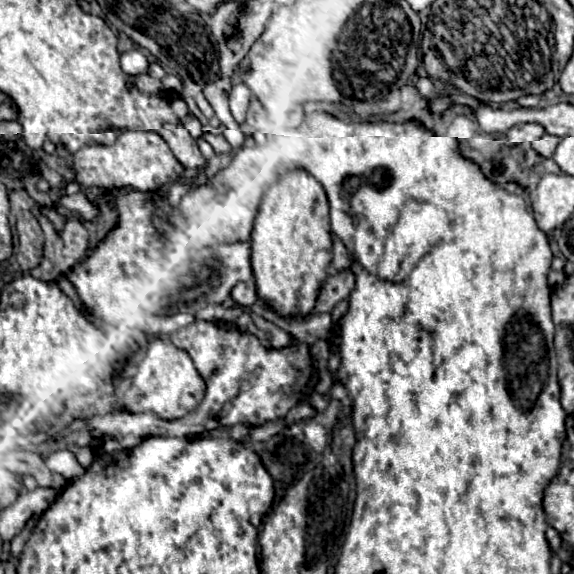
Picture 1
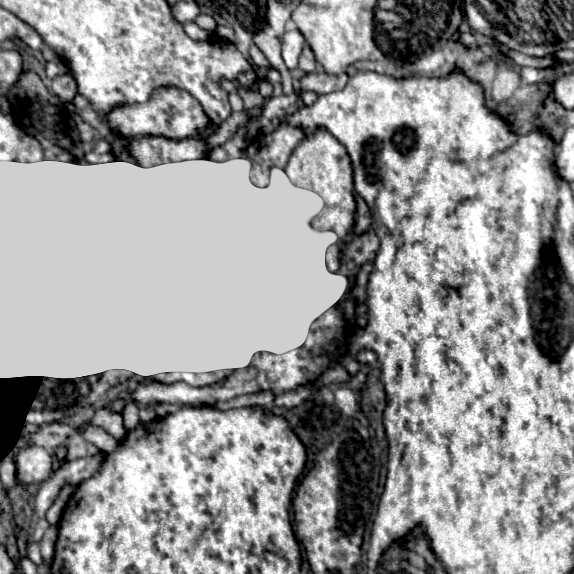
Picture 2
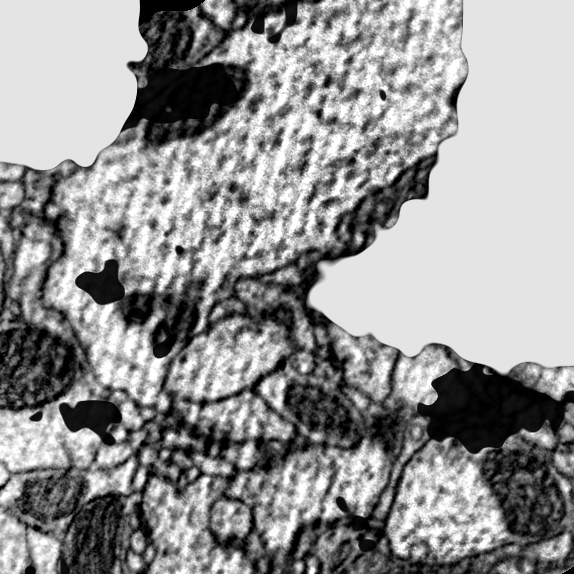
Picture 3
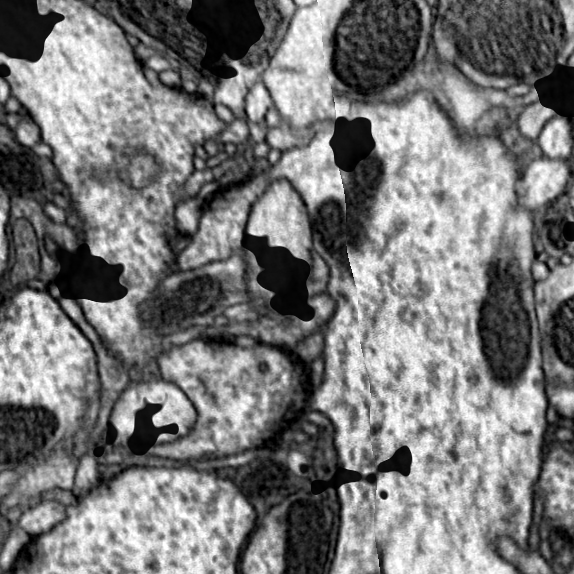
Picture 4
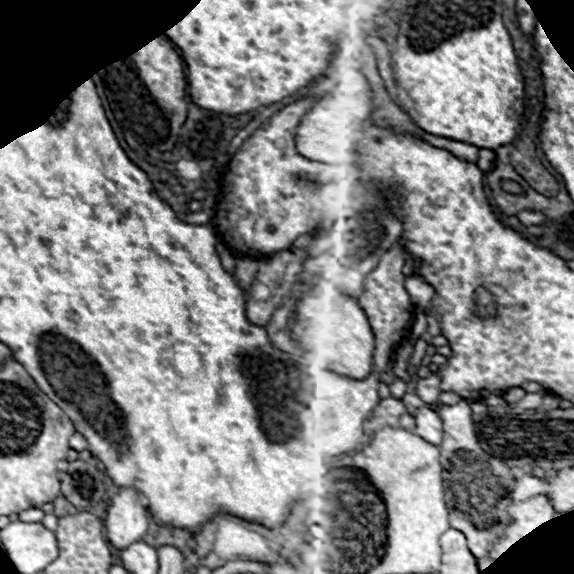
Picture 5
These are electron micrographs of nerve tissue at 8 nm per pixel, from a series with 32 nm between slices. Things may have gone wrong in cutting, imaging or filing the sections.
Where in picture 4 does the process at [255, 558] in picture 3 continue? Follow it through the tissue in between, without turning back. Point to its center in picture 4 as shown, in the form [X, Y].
[143, 169]

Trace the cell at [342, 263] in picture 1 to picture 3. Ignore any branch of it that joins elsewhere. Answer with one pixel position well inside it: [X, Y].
[229, 306]

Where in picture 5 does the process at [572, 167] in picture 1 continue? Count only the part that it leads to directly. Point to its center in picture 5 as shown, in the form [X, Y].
[139, 561]

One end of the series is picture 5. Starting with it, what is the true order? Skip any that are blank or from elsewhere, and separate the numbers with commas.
5, 4, 3, 2, 1

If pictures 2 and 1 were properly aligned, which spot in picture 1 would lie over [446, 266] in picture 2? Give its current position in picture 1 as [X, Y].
[420, 306]

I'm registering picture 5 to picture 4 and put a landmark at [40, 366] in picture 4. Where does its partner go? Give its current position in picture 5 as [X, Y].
[456, 84]

